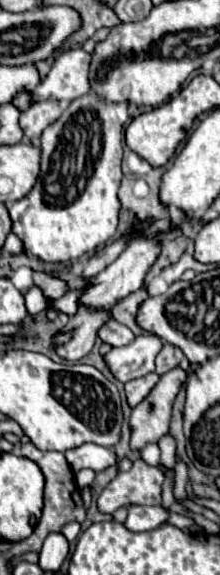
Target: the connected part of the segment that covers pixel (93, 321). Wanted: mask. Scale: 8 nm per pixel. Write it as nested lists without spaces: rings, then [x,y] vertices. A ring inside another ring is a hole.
[[[76,312],[76,316],[70,318],[70,324],[76,324],[76,332],[72,334],[72,340],[68,340],[68,344],[56,348],[56,354],[70,362],[84,358],[94,346],[96,328],[100,328],[104,320],[108,320],[108,312],[104,312],[104,316],[80,316],[80,312]]]

